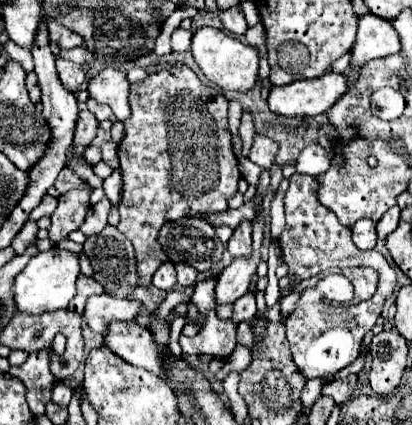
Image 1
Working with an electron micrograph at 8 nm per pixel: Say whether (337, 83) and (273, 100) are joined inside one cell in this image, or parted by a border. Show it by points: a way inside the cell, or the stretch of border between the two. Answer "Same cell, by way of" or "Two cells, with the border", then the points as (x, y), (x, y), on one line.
Same cell, by way of (305, 97)

